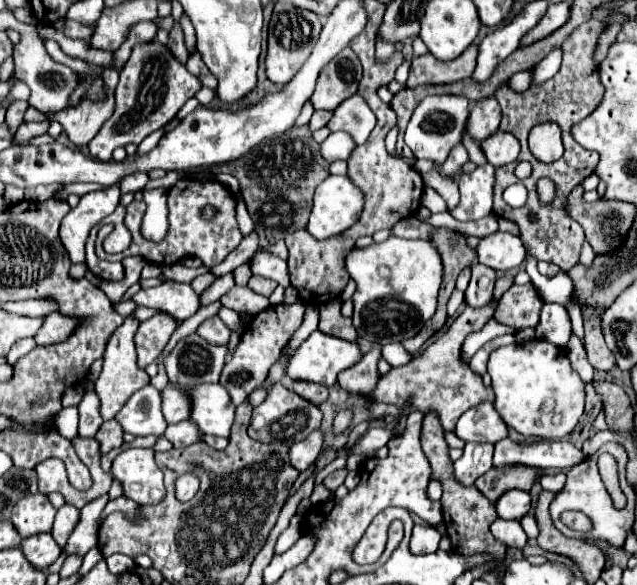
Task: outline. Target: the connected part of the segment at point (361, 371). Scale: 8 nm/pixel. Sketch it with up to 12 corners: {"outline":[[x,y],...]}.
{"outline":[[373,349],[339,373],[341,389],[369,397],[381,377],[381,351]]}

